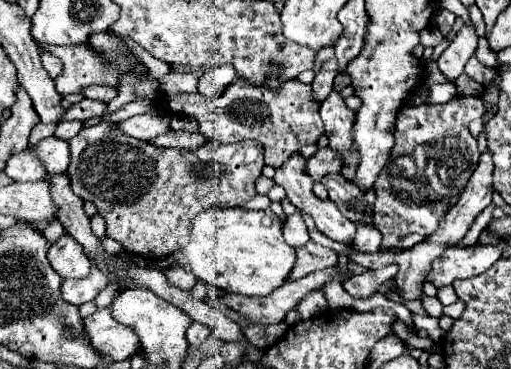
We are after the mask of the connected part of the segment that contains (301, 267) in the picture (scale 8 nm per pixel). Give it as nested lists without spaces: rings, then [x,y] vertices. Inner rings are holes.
[[[312,240],[296,250],[296,266],[290,272],[290,280],[304,278],[312,274],[314,270],[322,270],[326,266],[338,266],[338,254],[332,248],[324,248],[320,244],[314,244]]]

